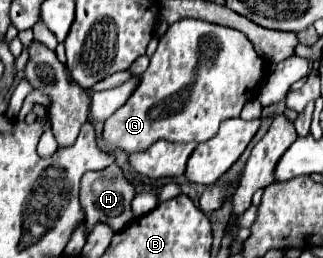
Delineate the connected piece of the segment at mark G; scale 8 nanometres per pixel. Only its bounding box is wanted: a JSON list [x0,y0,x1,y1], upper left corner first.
[104,19,266,154]

